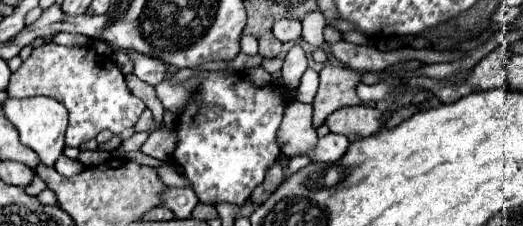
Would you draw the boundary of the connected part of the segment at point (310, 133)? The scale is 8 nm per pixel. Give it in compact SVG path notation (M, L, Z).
M290 101L284 109L284 123L278 131L280 151L288 157L308 153L318 141L316 129L312 127L312 107L300 101Z

